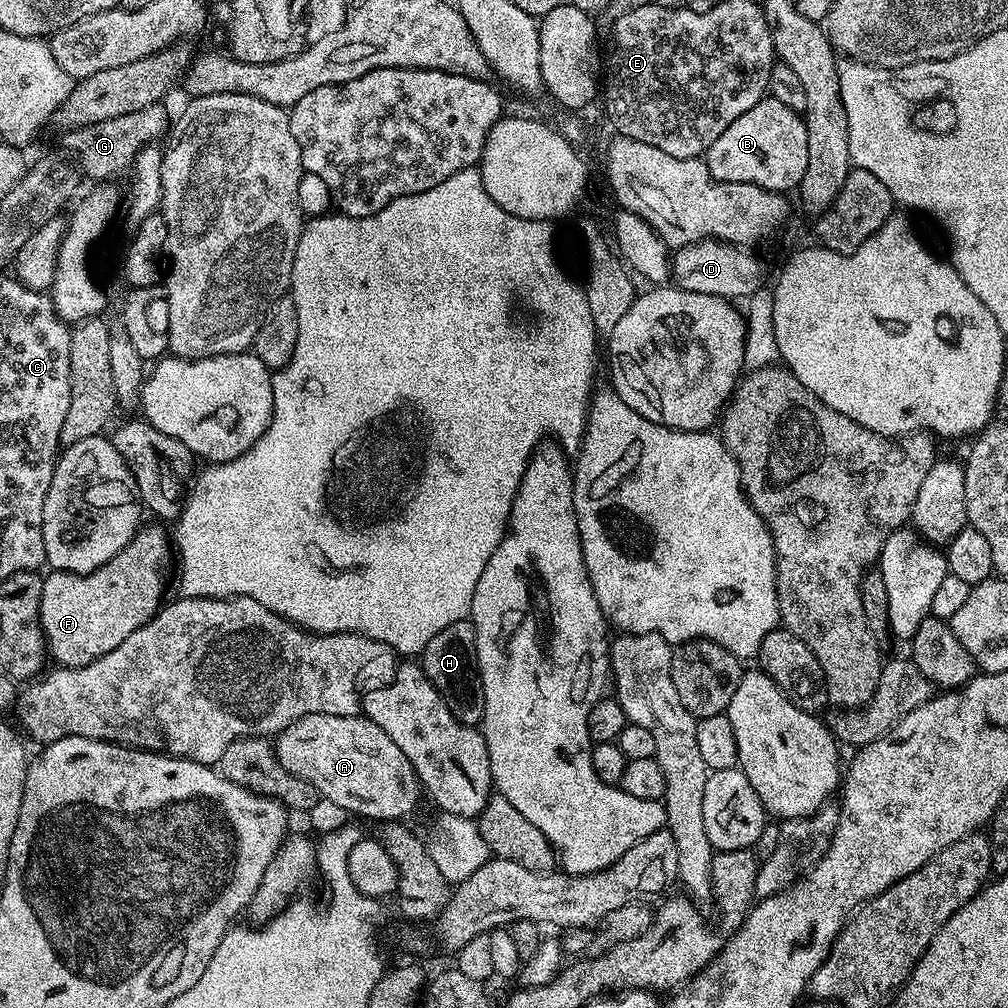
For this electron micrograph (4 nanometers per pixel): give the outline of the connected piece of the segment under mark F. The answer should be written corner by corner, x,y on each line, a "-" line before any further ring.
152,524
141,527
137,531
136,536
122,550
118,550
118,554
114,554
114,558
110,558
110,562
106,562
98,570
94,570
88,576
76,576
72,572
49,571
42,579
42,602
40,603
40,628
44,631
44,643
48,646
48,654
57,665
66,668
81,668
90,662
94,662
98,658
102,658
102,654
110,654
110,650
114,650
114,646
122,646
122,642
126,642
126,638
130,638
130,634
134,634
134,630
138,630
146,622
150,622
152,617
160,611
162,607
162,599
160,595
164,592
164,567
168,564
168,559
173,559
174,548
170,543
170,536
163,532
158,525

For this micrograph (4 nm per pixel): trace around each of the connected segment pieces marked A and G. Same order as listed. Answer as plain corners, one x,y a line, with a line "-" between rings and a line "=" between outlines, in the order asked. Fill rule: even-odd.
306,714
278,733
274,740
276,757
298,778
306,778
325,801
329,800
344,812
357,812
368,820
396,820
412,812
422,800
422,785
416,777
414,766
402,750
398,750
394,738
363,714
339,716
338,714
=
163,103
151,104
143,110
136,110
131,114
118,115
117,118
108,118
103,122
88,123
84,127
69,129
63,136
65,146
77,156
76,162
83,175
87,178
94,178
93,181
102,182
112,178
116,172
131,165
134,159
134,153
145,147
147,144
153,143
154,139
160,139
169,131
170,116
168,120
168,112
164,108

